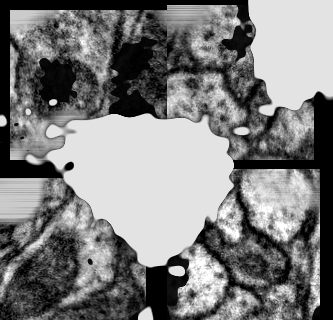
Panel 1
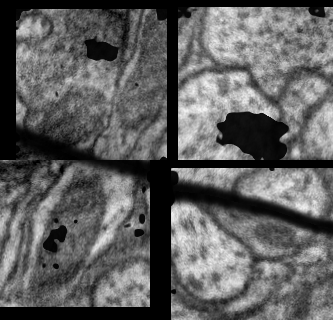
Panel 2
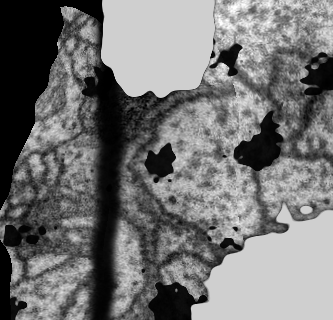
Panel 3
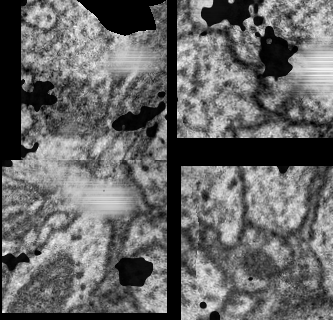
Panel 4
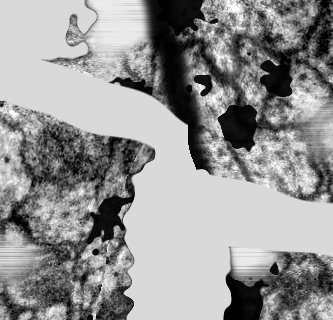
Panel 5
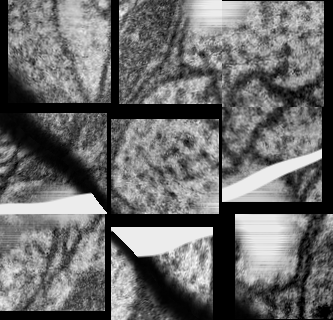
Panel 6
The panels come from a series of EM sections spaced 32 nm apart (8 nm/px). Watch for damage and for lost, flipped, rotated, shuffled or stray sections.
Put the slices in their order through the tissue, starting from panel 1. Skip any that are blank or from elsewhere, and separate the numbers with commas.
1, 2, 3, 4, 5, 6

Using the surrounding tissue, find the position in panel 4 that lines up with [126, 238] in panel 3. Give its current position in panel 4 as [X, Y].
[103, 229]

